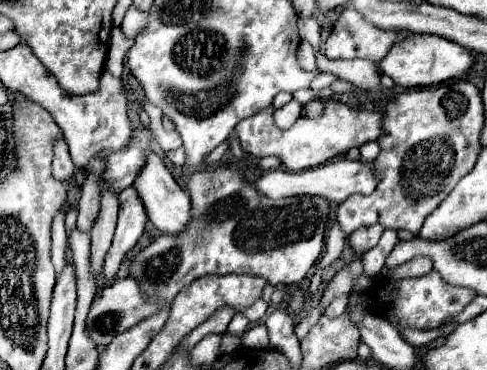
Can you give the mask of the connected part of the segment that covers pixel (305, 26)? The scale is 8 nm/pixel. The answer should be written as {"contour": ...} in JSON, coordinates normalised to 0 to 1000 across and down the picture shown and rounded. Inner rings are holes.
{"contour":[[[614,46],[614,89],[630,105],[647,138],[655,138],[655,62],[647,46]]]}

